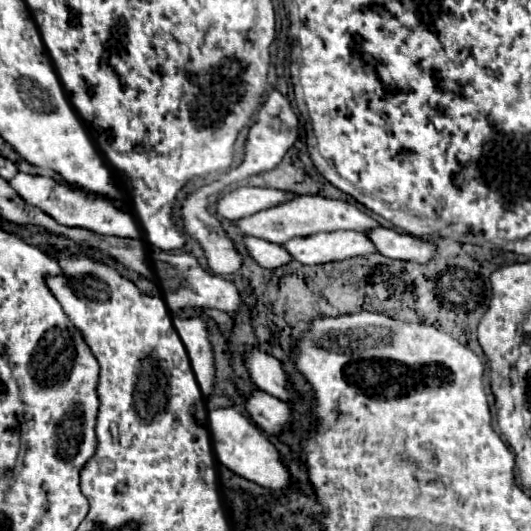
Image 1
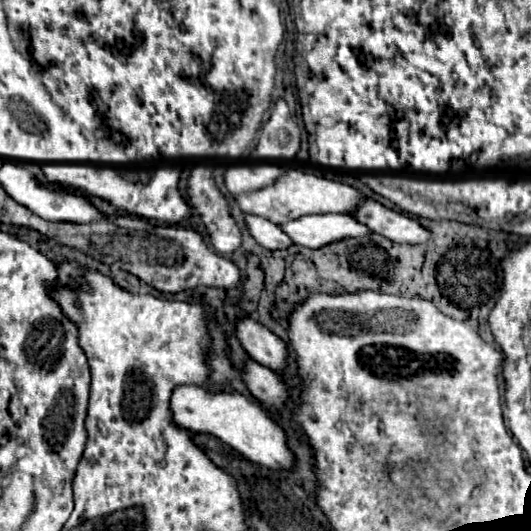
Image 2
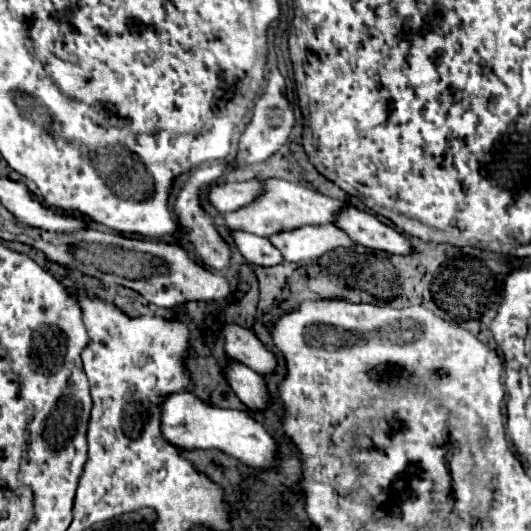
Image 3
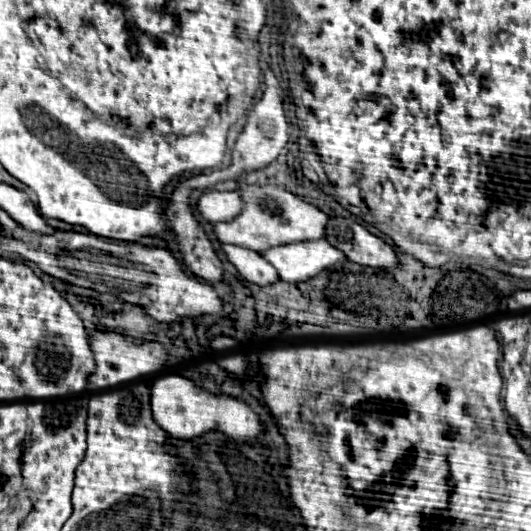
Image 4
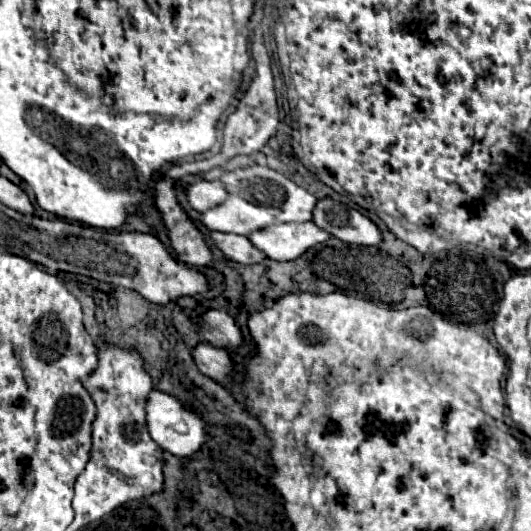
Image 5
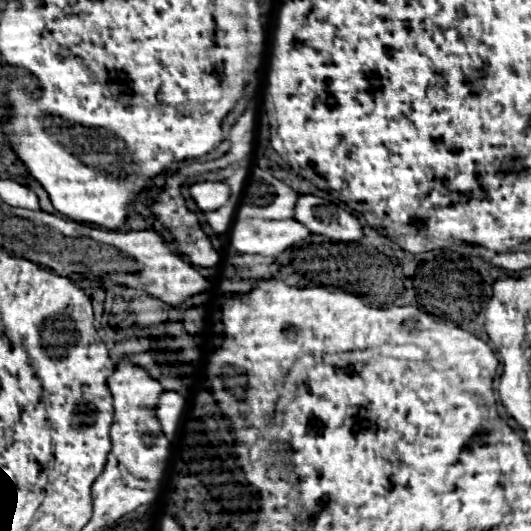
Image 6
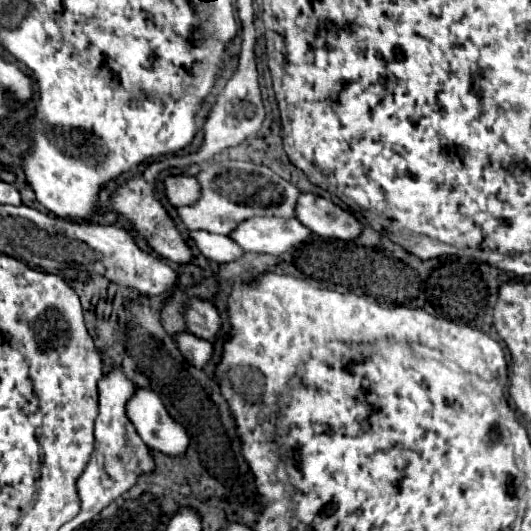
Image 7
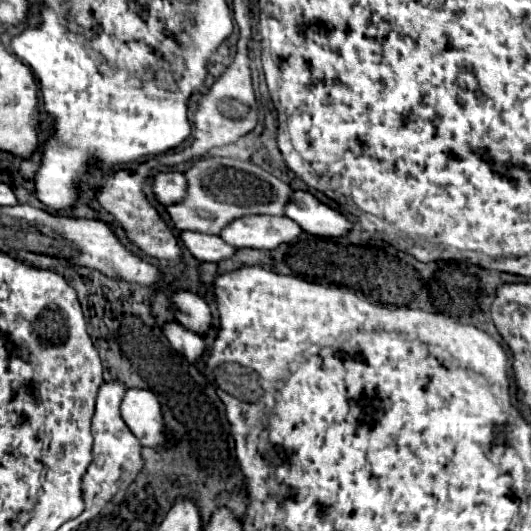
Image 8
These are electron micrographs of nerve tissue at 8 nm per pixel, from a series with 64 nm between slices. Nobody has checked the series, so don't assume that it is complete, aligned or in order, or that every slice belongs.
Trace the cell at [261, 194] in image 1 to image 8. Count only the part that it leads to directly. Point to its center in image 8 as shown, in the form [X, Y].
[168, 188]

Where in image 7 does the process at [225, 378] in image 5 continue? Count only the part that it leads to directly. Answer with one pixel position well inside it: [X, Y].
[197, 351]

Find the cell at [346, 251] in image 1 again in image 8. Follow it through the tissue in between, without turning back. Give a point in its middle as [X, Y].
[266, 233]

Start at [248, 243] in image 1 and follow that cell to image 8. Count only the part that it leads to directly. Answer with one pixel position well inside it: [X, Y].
[207, 248]

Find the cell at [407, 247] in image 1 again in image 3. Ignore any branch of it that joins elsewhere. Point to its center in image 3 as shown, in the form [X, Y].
[365, 229]

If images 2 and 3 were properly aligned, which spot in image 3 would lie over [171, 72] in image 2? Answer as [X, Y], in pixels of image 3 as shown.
[172, 55]

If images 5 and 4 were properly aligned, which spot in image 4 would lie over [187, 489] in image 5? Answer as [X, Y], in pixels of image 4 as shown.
[185, 476]

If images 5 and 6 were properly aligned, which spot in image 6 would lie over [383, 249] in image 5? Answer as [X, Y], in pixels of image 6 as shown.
[374, 247]

